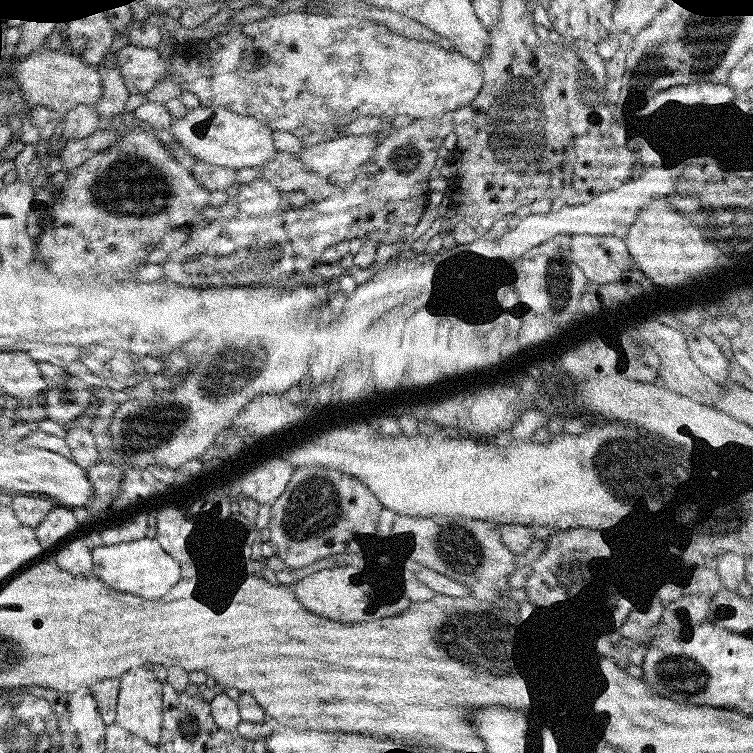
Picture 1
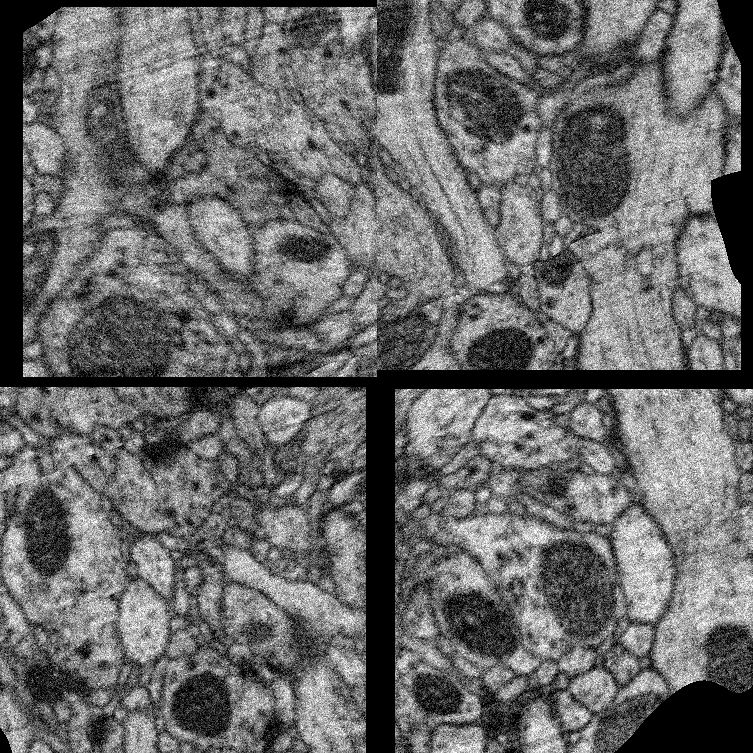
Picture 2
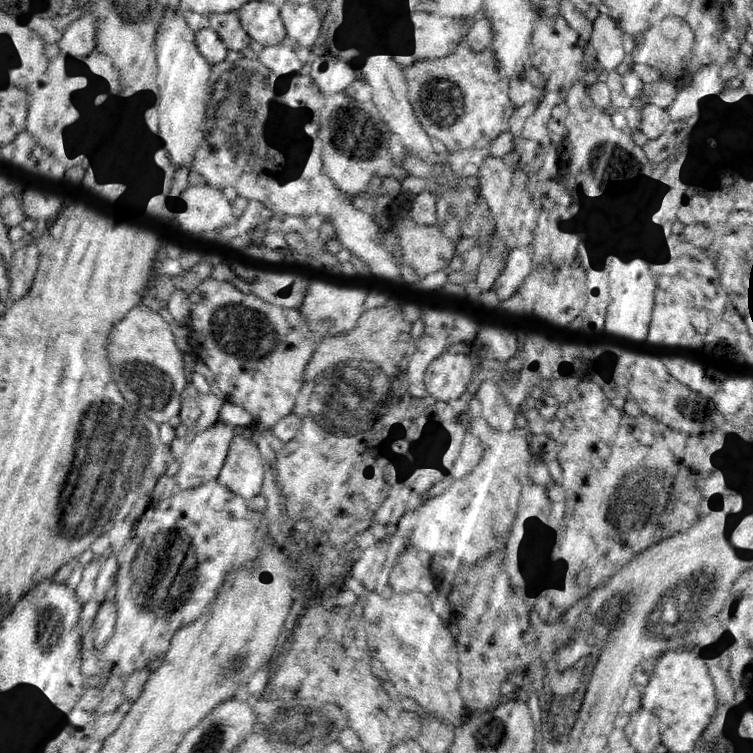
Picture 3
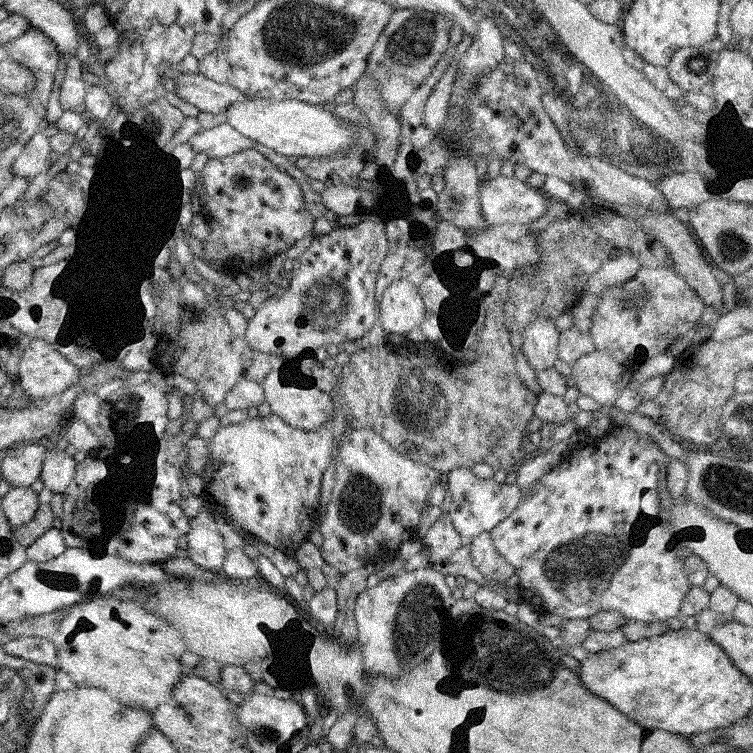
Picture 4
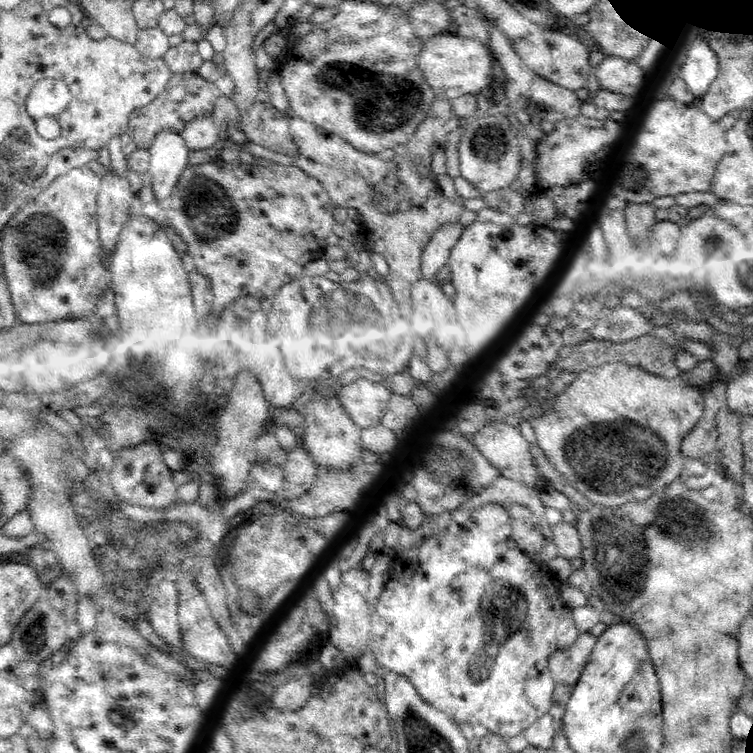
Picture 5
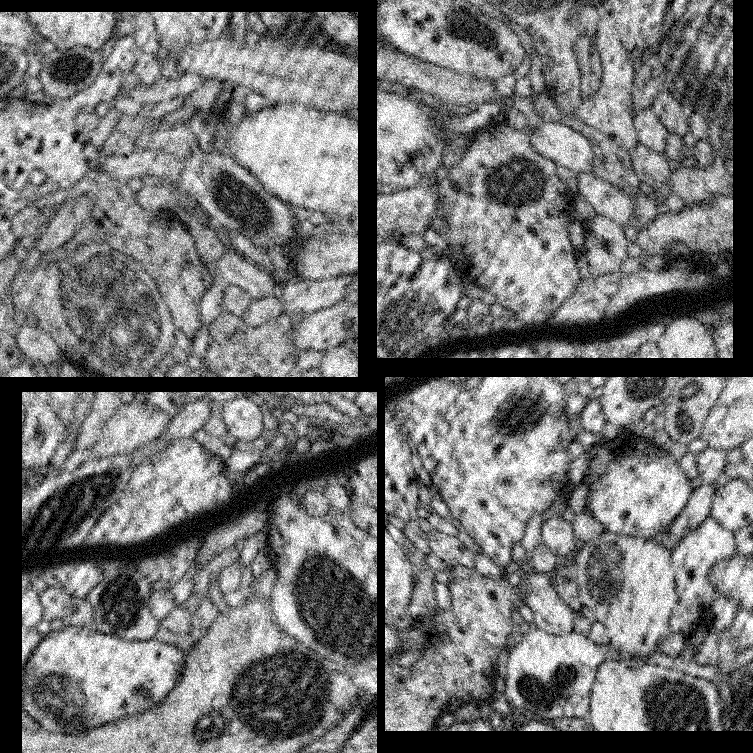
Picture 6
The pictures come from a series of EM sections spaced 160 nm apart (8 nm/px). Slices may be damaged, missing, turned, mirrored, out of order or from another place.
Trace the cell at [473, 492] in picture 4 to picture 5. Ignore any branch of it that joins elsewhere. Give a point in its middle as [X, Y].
[446, 462]

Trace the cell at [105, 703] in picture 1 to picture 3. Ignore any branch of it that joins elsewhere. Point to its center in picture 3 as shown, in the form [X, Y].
[77, 40]

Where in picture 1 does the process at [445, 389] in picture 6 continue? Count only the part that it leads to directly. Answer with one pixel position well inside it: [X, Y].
[265, 479]

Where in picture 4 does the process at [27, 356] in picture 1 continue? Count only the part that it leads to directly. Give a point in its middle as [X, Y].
[43, 373]

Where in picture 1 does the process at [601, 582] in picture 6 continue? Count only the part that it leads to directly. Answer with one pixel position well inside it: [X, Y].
[139, 701]

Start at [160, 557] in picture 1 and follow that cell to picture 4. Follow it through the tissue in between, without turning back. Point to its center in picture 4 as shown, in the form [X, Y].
[37, 589]

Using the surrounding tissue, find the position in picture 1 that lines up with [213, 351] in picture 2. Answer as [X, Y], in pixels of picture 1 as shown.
[500, 198]

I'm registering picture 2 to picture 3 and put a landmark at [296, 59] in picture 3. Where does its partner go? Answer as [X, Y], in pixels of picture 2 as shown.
[556, 677]

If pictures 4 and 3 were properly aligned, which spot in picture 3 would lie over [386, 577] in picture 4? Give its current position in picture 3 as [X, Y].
[184, 351]

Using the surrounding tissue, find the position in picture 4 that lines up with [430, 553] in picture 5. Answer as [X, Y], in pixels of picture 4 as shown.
[552, 481]

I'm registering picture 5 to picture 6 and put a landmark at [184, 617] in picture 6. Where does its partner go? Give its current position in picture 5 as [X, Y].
[591, 605]

